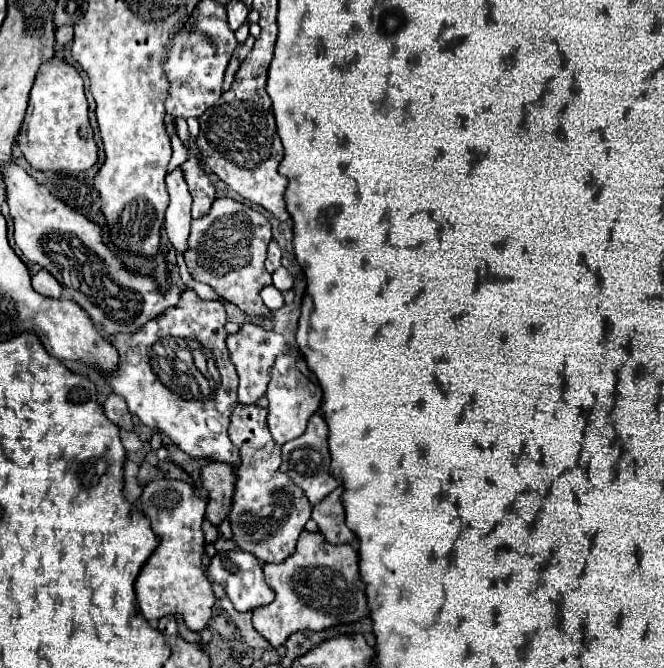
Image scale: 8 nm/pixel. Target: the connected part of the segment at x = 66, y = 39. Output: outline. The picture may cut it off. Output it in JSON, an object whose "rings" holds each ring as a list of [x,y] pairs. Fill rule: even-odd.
{"rings":[[[64,25],[57,28],[55,33],[56,45],[65,45],[72,42],[74,37],[74,28],[71,25]]]}

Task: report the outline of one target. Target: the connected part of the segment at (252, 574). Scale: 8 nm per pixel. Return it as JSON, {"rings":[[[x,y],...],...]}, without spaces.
{"rings":[[[225,550],[225,552],[217,552],[211,562],[209,562],[209,578],[217,584],[221,584],[229,596],[229,600],[233,602],[233,606],[239,612],[247,612],[247,610],[255,610],[259,606],[265,606],[273,600],[273,590],[265,584],[263,580],[263,568],[261,562],[257,562],[257,558],[253,558],[253,554],[243,552],[243,550]]]}

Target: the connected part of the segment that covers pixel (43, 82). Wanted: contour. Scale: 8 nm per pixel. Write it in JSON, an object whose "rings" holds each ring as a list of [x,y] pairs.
{"rings":[[[49,60],[39,66],[29,94],[29,108],[17,136],[25,160],[41,172],[81,172],[97,162],[97,144],[87,118],[83,78],[65,60]]]}

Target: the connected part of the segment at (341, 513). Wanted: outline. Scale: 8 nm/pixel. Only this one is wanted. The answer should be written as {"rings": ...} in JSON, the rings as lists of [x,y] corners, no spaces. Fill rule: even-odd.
{"rings":[[[343,488],[333,490],[329,496],[325,496],[313,508],[313,520],[317,522],[321,534],[333,544],[343,544],[343,542],[355,540],[355,534],[345,524],[345,510],[341,504],[341,492],[343,492]]]}

